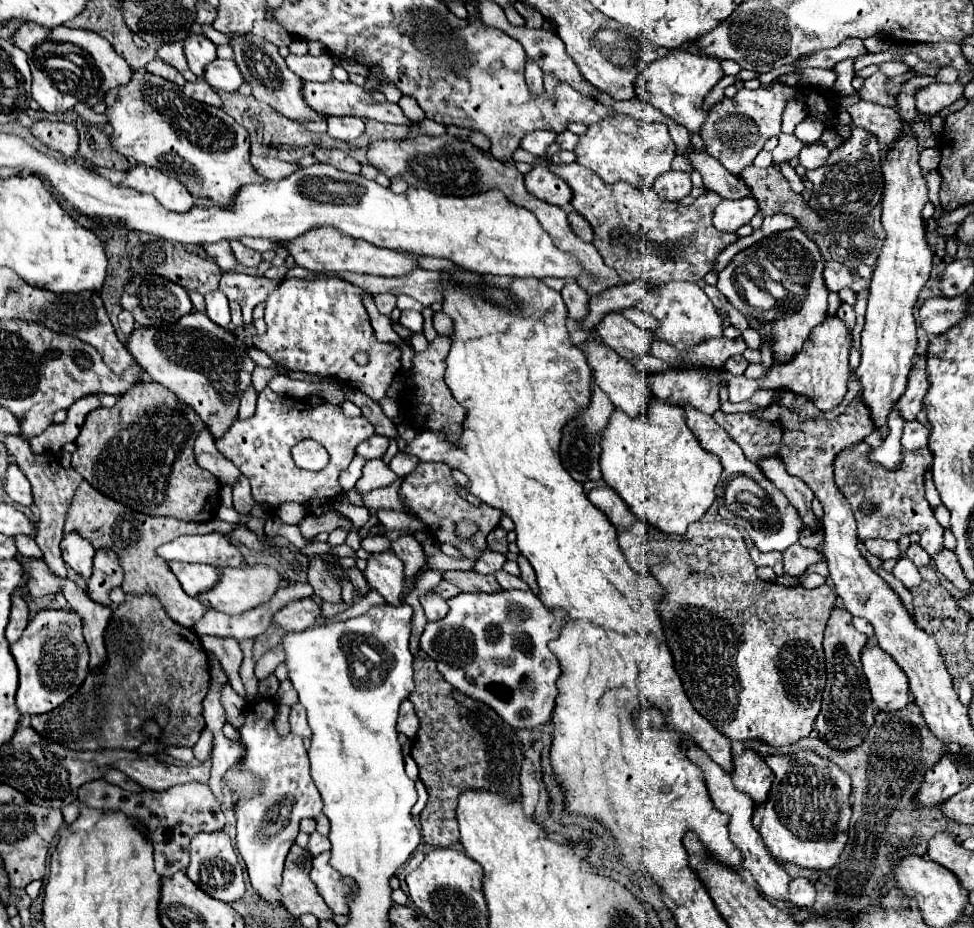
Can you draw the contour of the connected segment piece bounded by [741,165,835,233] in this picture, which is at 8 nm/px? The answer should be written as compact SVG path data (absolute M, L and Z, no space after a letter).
M751 165L741 173L741 179L749 185L751 195L757 199L759 211L763 217L775 215L775 213L787 213L797 221L797 227L803 231L813 231L813 233L829 233L835 227L827 227L821 217L817 217L803 197L799 193L793 193L785 177L777 167L767 167L759 169Z

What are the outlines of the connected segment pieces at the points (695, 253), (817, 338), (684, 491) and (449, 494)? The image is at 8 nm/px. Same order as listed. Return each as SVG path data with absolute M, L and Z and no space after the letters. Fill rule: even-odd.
M537 157L535 165L547 167L573 189L569 205L591 223L595 249L601 253L605 265L619 273L623 283L637 279L647 281L649 287L659 287L669 281L697 283L713 269L717 255L737 241L737 237L709 237L713 231L713 207L721 203L717 193L705 191L691 207L683 207L679 203L661 201L655 191L631 189L629 183L619 181L607 185L593 171L577 163L561 165L547 157Z
M829 317L821 325L817 325L805 343L805 349L795 357L793 365L771 365L761 379L747 379L745 375L729 377L729 401L739 403L751 399L751 395L759 389L787 389L795 395L803 395L807 399L813 399L815 407L819 411L831 411L837 407L845 393L847 393L847 381L849 381L849 349L851 349L851 331L845 327L845 323L839 317Z
M651 397L647 405L649 407L645 409L645 415L641 417L629 417L617 407L611 413L609 425L605 427L603 441L601 441L603 479L613 491L619 493L619 497L629 505L629 509L637 517L645 519L649 525L653 525L659 531L683 535L689 523L699 521L715 501L715 487L723 471L721 461L717 455L701 447L701 443L685 423L685 409L681 405L673 405L657 397Z
M421 463L415 467L415 471L403 479L401 491L399 491L401 503L405 505L405 513L419 519L435 539L439 539L439 543L449 543L453 547L457 547L465 559L479 559L481 551L487 549L487 535L489 531L493 531L499 525L501 519L501 511L493 509L485 503L481 503L479 507L469 505L463 497L459 497L457 493L457 483L451 477L451 469L447 465L441 463ZM461 519L471 519L475 523L483 523L479 525L479 533L475 535L475 539L471 543L463 543L455 537L455 523Z

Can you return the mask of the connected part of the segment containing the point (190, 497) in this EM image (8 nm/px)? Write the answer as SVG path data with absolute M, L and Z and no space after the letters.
M153 381L137 383L133 389L123 393L113 407L95 409L85 417L81 433L75 441L77 451L73 453L71 467L99 493L141 513L175 517L181 521L209 521L217 511L219 481L195 463L193 441L201 429L205 429L205 425L199 421L197 413L179 401L173 391Z

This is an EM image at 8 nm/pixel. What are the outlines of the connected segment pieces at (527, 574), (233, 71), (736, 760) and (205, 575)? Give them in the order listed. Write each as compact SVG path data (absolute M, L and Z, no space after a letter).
M519 557L519 559L517 559L517 563L519 563L519 567L521 567L521 579L529 583L531 592L534 595L539 596L539 585L537 584L535 573L533 573L533 567L531 567L527 561L523 561L523 557Z
M215 59L213 63L209 63L205 67L205 75L203 79L213 87L213 89L221 89L221 91L237 91L243 83L243 77L235 65L233 59L223 61L223 59Z
M743 751L733 757L733 785L749 795L755 805L763 805L773 785L773 773L757 753Z
M171 561L169 567L179 579L183 591L191 597L197 597L205 589L211 589L219 577L219 571L211 565L191 565L181 561Z

